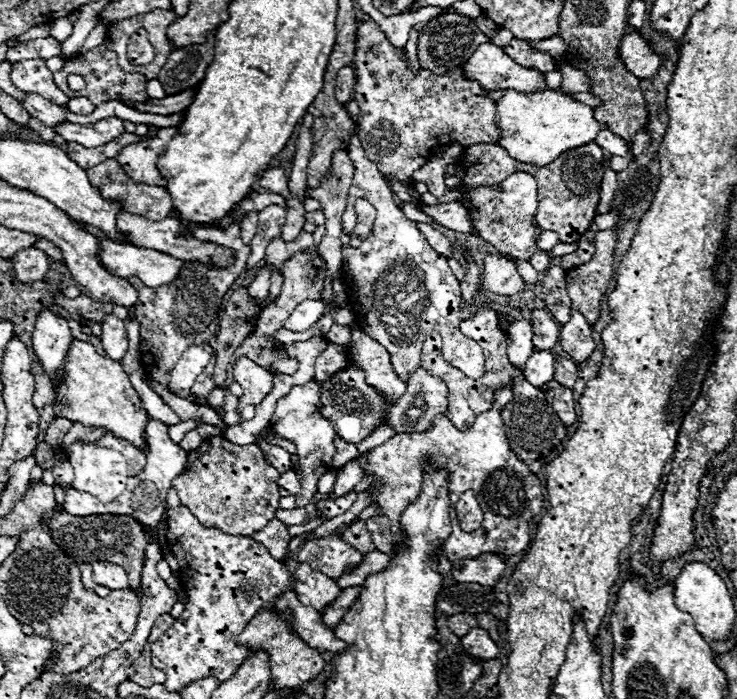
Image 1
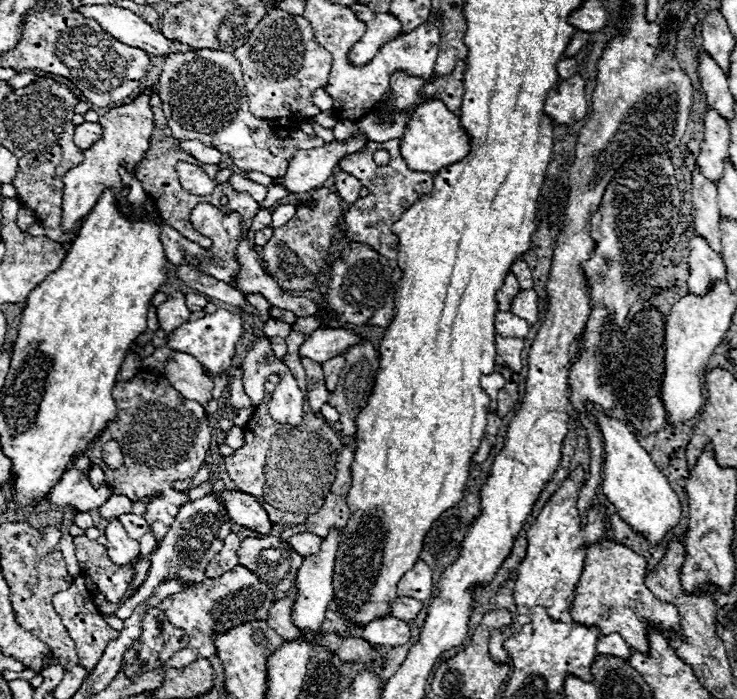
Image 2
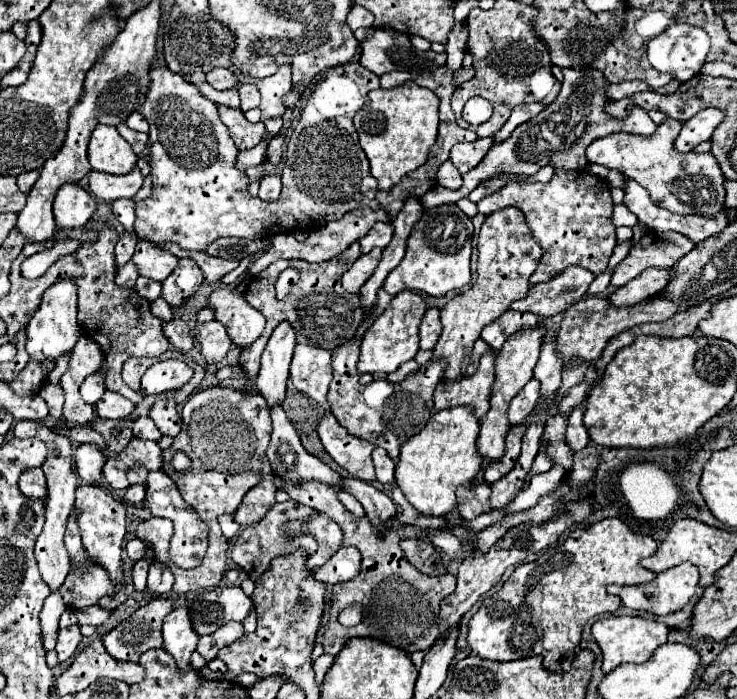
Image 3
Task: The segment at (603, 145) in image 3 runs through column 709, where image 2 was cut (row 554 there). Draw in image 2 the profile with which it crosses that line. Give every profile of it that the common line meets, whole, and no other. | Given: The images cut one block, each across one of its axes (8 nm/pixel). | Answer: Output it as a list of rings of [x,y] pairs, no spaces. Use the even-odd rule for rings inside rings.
[[[206,494],[200,500],[188,502],[184,508],[180,508],[180,514],[174,518],[174,522],[168,528],[164,540],[158,544],[156,552],[152,554],[152,566],[150,566],[150,574],[148,574],[144,586],[116,610],[116,616],[120,620],[126,620],[128,616],[132,616],[134,608],[140,602],[144,602],[150,596],[150,592],[154,592],[158,588],[158,584],[162,584],[164,580],[174,580],[176,578],[184,584],[184,588],[192,588],[194,584],[204,582],[208,562],[212,560],[214,554],[218,554],[222,550],[224,538],[230,532],[232,532],[230,516],[228,516],[226,508],[216,500],[214,494]]]

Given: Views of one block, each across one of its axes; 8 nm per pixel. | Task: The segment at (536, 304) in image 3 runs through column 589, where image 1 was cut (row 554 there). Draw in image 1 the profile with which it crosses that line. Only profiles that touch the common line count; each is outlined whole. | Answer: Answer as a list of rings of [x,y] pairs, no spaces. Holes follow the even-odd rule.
[[[272,520],[272,524],[268,524],[268,528],[264,528],[262,532],[256,532],[254,536],[256,536],[254,540],[262,542],[276,560],[286,558],[292,536],[288,534],[288,528],[284,524],[280,524],[280,520]]]

